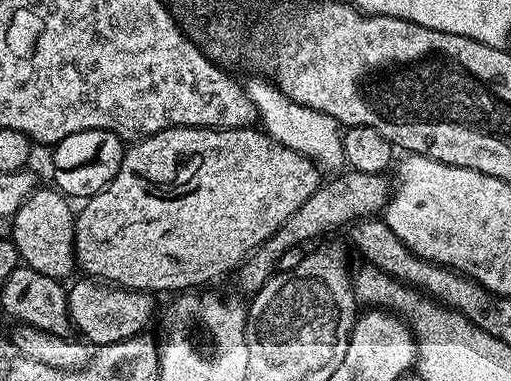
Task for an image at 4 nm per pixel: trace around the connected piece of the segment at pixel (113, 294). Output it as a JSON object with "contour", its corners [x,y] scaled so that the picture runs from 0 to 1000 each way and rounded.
{"contour":[[[176,724],[157,727],[157,740],[141,738],[131,761],[131,806],[141,858],[157,866],[160,885],[180,911],[192,913],[229,903],[237,892],[278,879],[303,824],[303,793],[284,761],[243,761]]]}

